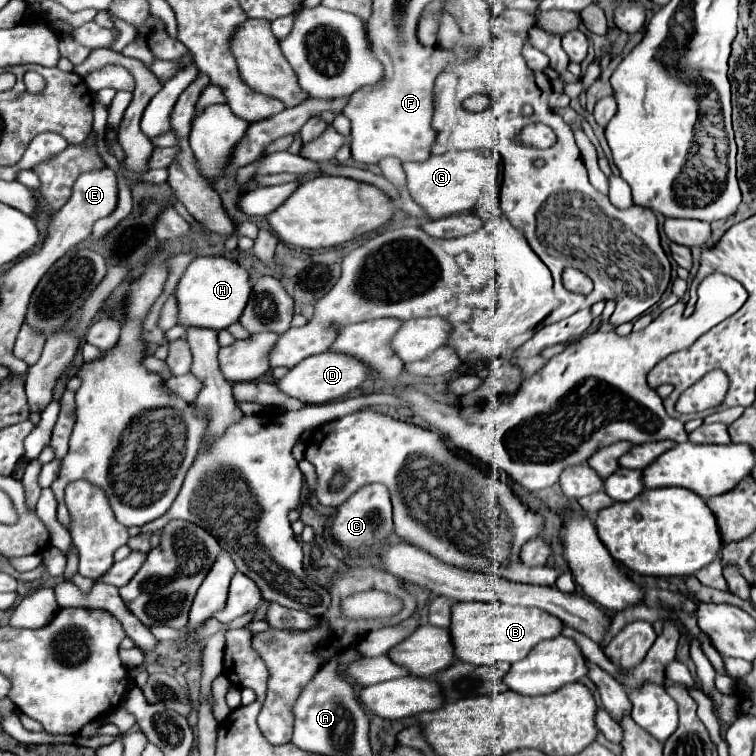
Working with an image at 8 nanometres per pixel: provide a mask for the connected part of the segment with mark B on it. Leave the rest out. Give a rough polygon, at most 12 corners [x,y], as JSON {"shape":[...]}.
{"shape":[[502,602],[452,604],[458,660],[518,662],[564,624]]}

